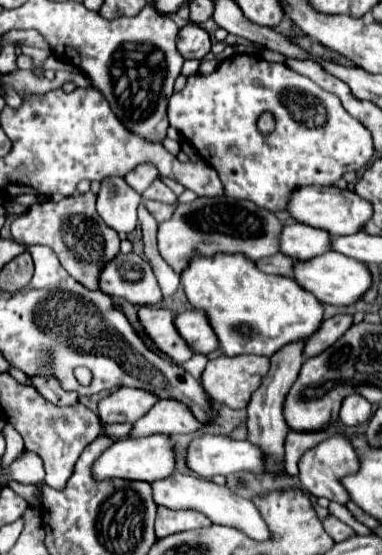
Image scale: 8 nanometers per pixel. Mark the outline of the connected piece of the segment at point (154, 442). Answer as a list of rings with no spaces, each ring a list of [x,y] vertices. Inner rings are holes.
[[[163,433],[149,435],[149,437],[135,437],[135,439],[117,439],[111,449],[107,449],[97,463],[93,465],[93,475],[99,477],[123,477],[123,479],[137,479],[137,481],[157,481],[167,479],[175,471],[175,441]]]

